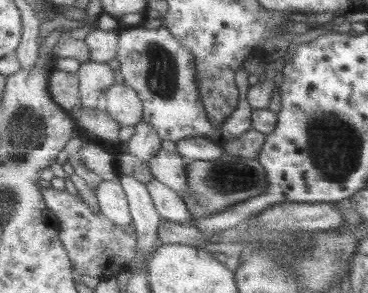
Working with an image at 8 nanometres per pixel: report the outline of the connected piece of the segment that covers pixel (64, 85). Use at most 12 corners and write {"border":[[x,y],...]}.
{"border":[[52,69],[50,94],[65,110],[82,105],[76,72]]}

